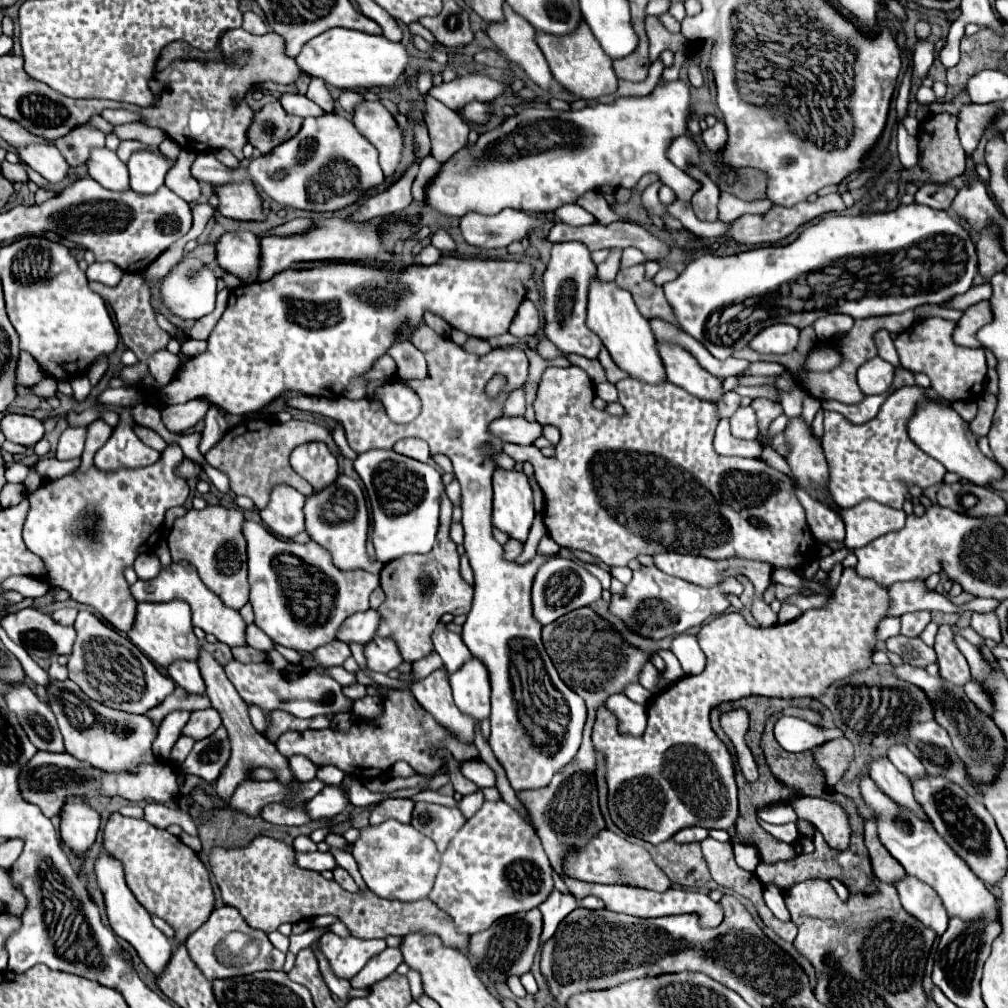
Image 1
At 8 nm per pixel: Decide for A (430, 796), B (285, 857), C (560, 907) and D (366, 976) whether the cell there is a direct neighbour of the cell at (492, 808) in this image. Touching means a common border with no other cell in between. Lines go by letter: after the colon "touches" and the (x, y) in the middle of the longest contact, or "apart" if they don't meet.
A: apart
B: touches (449, 916)
C: touches (546, 898)
D: apart

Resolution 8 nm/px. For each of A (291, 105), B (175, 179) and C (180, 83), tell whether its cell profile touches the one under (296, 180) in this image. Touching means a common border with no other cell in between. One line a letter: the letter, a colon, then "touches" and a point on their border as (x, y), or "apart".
A: touches (315, 116)
B: touches (190, 170)
C: touches (203, 151)

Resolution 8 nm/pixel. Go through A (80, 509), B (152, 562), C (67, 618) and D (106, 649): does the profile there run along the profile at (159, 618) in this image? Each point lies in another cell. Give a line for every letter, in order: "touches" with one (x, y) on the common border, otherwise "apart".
A: touches (134, 618)
B: apart
C: apart
D: touches (144, 654)

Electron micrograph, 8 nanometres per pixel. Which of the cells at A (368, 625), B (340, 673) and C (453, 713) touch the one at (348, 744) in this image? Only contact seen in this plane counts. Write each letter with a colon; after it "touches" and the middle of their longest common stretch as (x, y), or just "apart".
A: apart
B: apart
C: touches (431, 715)

